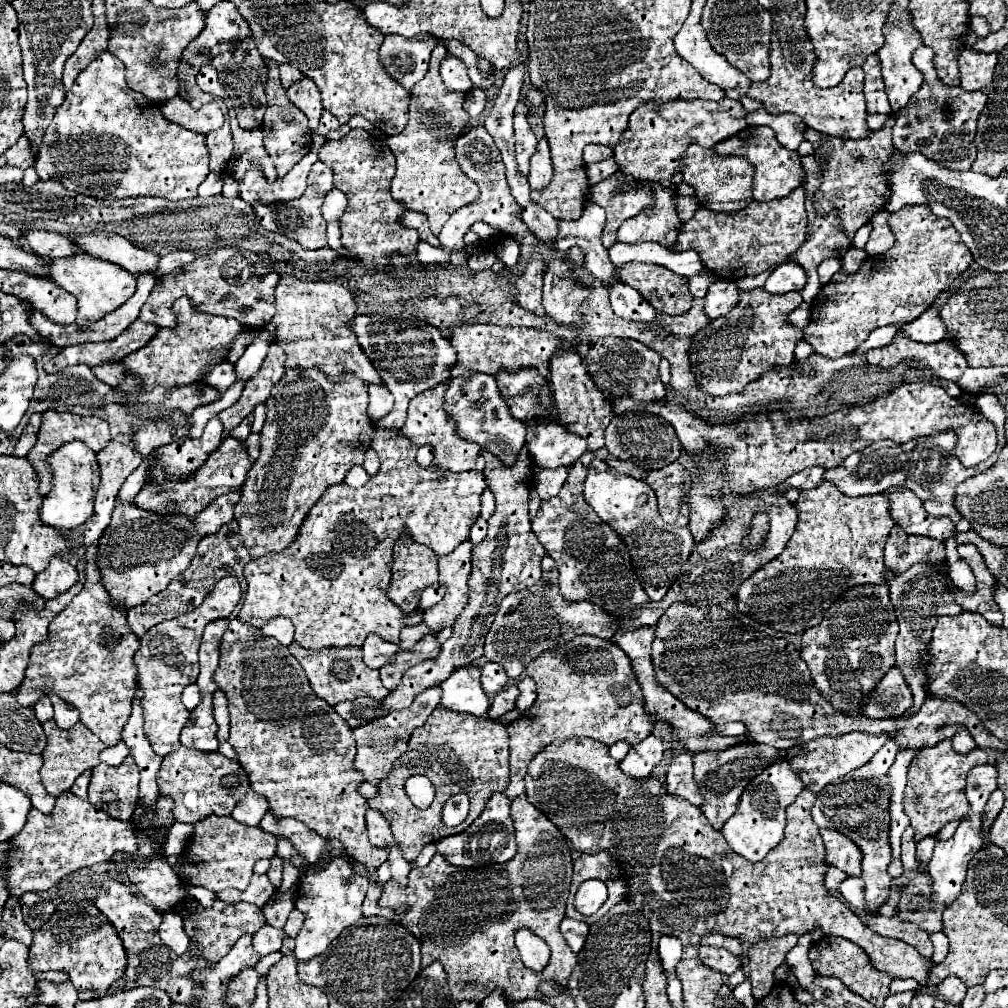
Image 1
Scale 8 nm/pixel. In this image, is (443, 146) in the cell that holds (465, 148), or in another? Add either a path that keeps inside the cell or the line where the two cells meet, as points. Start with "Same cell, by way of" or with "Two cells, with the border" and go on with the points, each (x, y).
Two cells, with the border (473, 202), (479, 197), (479, 187), (473, 180), (463, 174), (461, 167), (457, 164), (454, 151), (457, 138), (460, 137), (463, 130), (469, 127)

